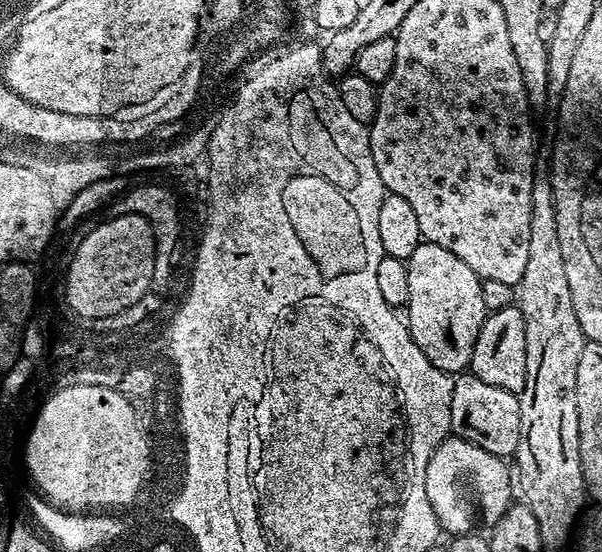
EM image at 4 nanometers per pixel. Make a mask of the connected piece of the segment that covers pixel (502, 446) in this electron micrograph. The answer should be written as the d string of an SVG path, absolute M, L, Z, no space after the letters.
M464 372L453 381L450 400L452 417L451 433L464 438L470 444L490 452L494 456L507 459L515 455L520 447L520 399L506 388L494 388L486 380L478 380L471 372Z

